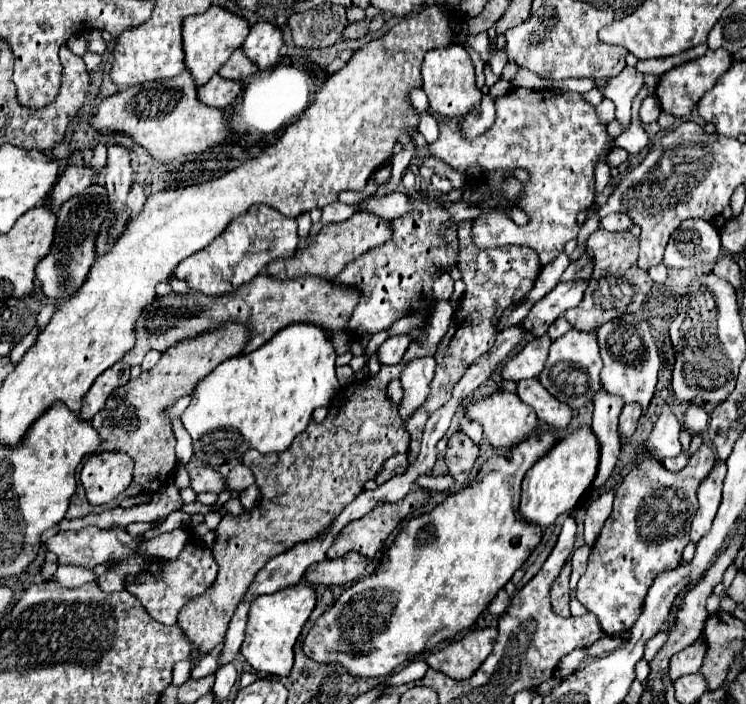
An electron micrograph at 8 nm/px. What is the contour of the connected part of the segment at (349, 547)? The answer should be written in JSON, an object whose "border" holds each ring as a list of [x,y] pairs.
{"border":[[[422,487],[412,489],[412,493],[408,493],[404,499],[396,501],[396,503],[388,503],[388,505],[380,505],[376,509],[372,509],[372,513],[364,515],[360,521],[352,521],[352,525],[344,527],[344,533],[340,533],[340,537],[336,537],[336,543],[328,549],[328,559],[338,559],[350,551],[356,551],[360,555],[364,555],[366,559],[372,559],[376,555],[376,551],[384,545],[384,541],[388,539],[388,535],[418,507],[422,507],[424,503],[428,503],[430,493],[424,491]]]}

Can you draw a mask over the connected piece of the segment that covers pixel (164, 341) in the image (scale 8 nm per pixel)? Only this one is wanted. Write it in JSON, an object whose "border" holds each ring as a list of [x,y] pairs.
{"border":[[[256,275],[248,285],[240,285],[240,289],[232,293],[224,293],[220,297],[204,295],[200,291],[186,291],[186,293],[170,293],[158,297],[136,323],[136,345],[124,355],[124,363],[134,367],[140,365],[144,355],[154,349],[164,353],[166,349],[178,345],[184,339],[198,337],[200,333],[218,329],[226,321],[238,321],[248,327],[250,339],[242,353],[250,353],[270,341],[280,329],[294,325],[294,323],[310,323],[324,331],[340,331],[346,327],[352,309],[360,295],[354,289],[338,287],[332,281],[320,277],[300,277],[292,281],[272,279],[268,275]]]}

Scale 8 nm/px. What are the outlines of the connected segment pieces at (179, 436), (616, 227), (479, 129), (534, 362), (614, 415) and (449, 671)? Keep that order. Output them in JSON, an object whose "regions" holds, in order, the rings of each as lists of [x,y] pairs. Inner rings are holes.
{"regions":[[[[174,421],[172,429],[174,429],[176,441],[178,441],[178,445],[176,445],[176,457],[178,457],[180,465],[188,465],[188,461],[192,459],[192,441],[190,441],[190,437],[188,437],[188,433],[182,427],[180,421]]],[[[610,213],[600,219],[600,227],[606,231],[628,231],[630,225],[632,221],[626,213]]],[[[484,95],[480,105],[476,105],[476,109],[472,113],[468,113],[468,117],[464,117],[460,121],[464,137],[474,139],[474,137],[482,135],[484,131],[488,131],[488,127],[494,123],[494,113],[496,113],[494,99],[490,95]]],[[[542,335],[538,339],[528,341],[514,357],[510,357],[504,363],[504,367],[500,369],[502,379],[520,381],[520,379],[538,377],[540,371],[544,369],[550,343],[552,343],[552,339],[548,335]]],[[[600,389],[594,397],[594,417],[592,417],[592,431],[596,433],[602,453],[600,453],[600,469],[592,483],[592,487],[600,487],[608,481],[618,455],[620,455],[620,435],[618,435],[618,417],[624,407],[620,397]]],[[[492,627],[468,631],[462,639],[452,641],[444,649],[430,653],[426,657],[426,663],[434,671],[454,677],[456,681],[464,681],[490,655],[496,637],[498,637],[498,631]]]]}

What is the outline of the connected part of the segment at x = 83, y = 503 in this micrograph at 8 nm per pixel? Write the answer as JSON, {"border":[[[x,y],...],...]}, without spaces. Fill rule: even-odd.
{"border":[[[74,493],[72,501],[70,501],[70,507],[68,507],[68,513],[66,513],[66,519],[76,519],[76,517],[84,517],[88,513],[92,513],[94,507],[88,505],[86,499],[82,499],[80,493]]]}

